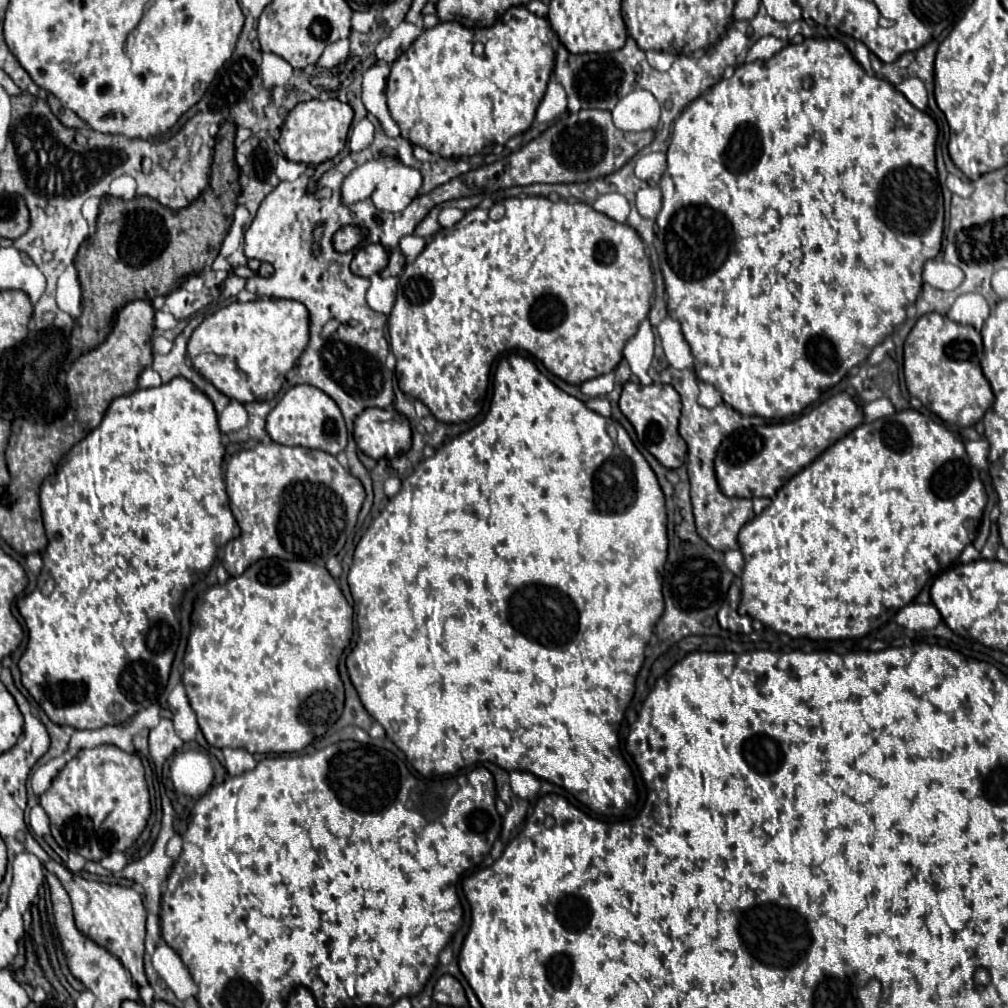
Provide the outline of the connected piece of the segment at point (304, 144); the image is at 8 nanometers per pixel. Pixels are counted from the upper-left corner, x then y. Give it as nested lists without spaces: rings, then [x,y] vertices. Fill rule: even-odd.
[[[336,98],[300,102],[290,110],[288,118],[284,120],[284,124],[280,128],[278,146],[280,146],[282,154],[292,162],[322,164],[322,162],[334,158],[346,146],[346,136],[348,136],[352,116],[354,116],[352,108]]]

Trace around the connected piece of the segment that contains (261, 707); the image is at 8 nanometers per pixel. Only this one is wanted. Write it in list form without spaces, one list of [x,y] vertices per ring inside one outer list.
[[[262,558],[252,564],[242,576],[230,578],[226,584],[212,586],[204,592],[202,598],[194,602],[192,610],[192,630],[188,638],[188,648],[184,656],[184,674],[182,682],[186,694],[190,698],[190,706],[198,716],[198,724],[202,726],[202,734],[208,744],[216,748],[244,748],[250,754],[266,754],[266,752],[298,752],[308,746],[314,738],[322,736],[342,714],[344,708],[344,684],[338,674],[338,662],[344,648],[350,644],[352,638],[352,606],[346,602],[342,590],[338,588],[336,580],[324,566],[302,562],[302,560],[280,560],[280,558]]]

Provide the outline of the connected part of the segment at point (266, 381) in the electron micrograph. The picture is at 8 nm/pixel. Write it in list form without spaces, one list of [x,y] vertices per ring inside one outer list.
[[[258,298],[252,302],[232,302],[192,332],[188,356],[196,372],[210,380],[222,394],[242,404],[272,400],[286,372],[294,368],[310,342],[310,314],[302,302]]]

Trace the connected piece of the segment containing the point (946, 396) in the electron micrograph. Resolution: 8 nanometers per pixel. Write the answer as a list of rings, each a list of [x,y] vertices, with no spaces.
[[[936,312],[920,316],[904,344],[904,380],[906,380],[906,388],[908,388],[910,396],[918,398],[930,412],[934,412],[948,424],[974,426],[978,420],[982,420],[984,412],[994,402],[992,388],[990,388],[988,380],[984,378],[980,360],[976,356],[978,350],[982,350],[982,338],[972,326],[956,324]]]

